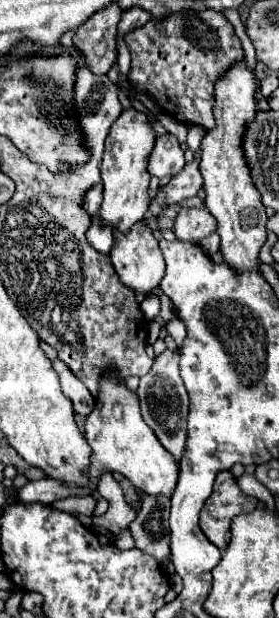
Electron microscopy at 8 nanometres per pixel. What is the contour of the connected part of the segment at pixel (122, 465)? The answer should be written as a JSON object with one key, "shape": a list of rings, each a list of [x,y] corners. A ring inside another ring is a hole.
{"shape":[[[113,371],[101,377],[101,395],[95,403],[95,409],[89,413],[85,421],[85,439],[93,449],[91,467],[87,469],[87,475],[91,475],[91,485],[97,485],[97,479],[103,471],[109,473],[119,471],[133,485],[139,485],[141,493],[149,493],[155,497],[157,495],[171,497],[175,493],[175,483],[179,473],[175,457],[159,443],[155,433],[141,419],[137,395],[131,393],[125,387],[125,383],[115,377]],[[115,403],[123,403],[121,417],[115,415],[117,411]]]}

